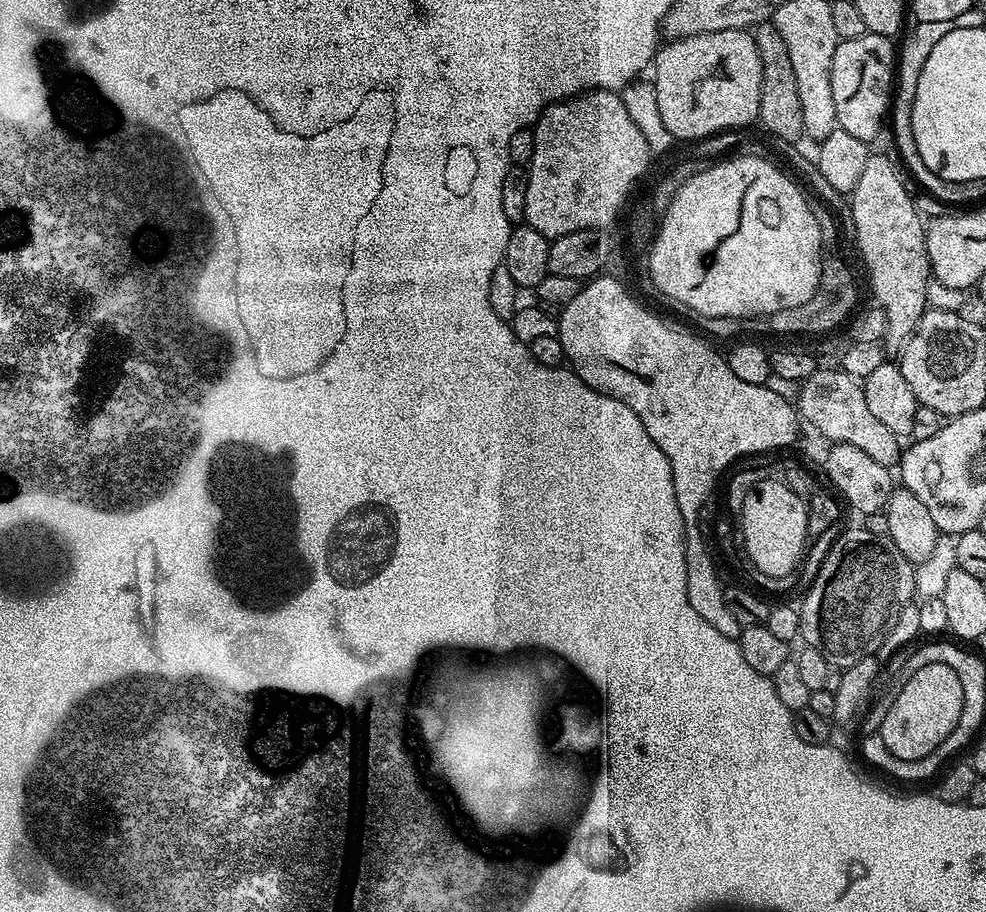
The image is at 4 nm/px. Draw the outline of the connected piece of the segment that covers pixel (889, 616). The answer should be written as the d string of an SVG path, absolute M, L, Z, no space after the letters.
M857 526L842 533L833 542L828 557L821 562L804 596L804 604L799 605L800 636L807 647L817 648L829 664L841 670L849 668L854 666L854 662L862 662L862 658L879 653L882 642L886 642L886 634L890 634L894 622L898 622L898 614L913 603L915 592L916 569L900 553L898 546L894 546L887 536L875 536L867 528Z

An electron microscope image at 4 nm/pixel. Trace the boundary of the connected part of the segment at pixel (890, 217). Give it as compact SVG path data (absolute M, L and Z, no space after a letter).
M869 155L866 167L858 177L858 186L854 186L850 194L850 200L852 200L852 228L856 231L856 244L860 247L860 256L868 267L868 284L876 295L875 303L886 314L886 334L882 344L889 353L896 354L912 337L918 322L929 307L930 265L925 221L923 219L920 221L920 212L916 209L903 178L900 177L901 169L897 161L893 160L888 156Z

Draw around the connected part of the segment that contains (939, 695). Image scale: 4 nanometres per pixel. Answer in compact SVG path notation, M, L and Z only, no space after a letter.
M946 665L925 666L903 687L894 706L887 711L878 735L894 758L926 758L931 751L938 750L954 726L958 726L963 705L962 682L958 682L958 674L954 674L954 670Z

